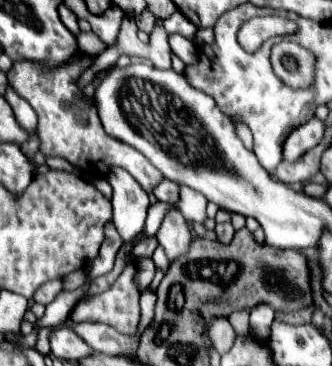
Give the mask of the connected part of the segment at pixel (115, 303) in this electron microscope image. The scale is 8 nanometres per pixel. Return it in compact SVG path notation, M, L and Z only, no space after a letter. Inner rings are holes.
M134 262L126 264L124 272L118 276L118 280L102 294L94 294L94 296L88 296L88 298L82 298L78 300L78 304L74 306L74 312L72 312L72 320L74 322L104 322L116 330L120 330L120 334L136 334L138 330L138 324L140 324L140 290L136 286L136 266Z

